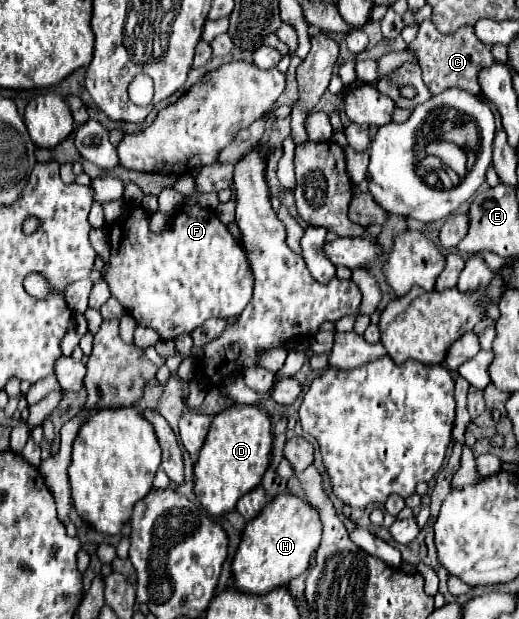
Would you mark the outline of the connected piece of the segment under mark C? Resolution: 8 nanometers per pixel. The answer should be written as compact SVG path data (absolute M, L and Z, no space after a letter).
M424 20L418 24L418 34L416 38L406 46L406 52L416 54L416 64L422 68L422 78L424 84L430 88L434 96L444 92L450 86L458 86L462 90L468 90L470 94L478 96L480 94L480 84L478 84L478 74L486 66L494 64L492 56L492 46L478 40L474 34L474 28L462 26L462 30L456 30L454 34L442 34L436 30L436 26L430 20Z

